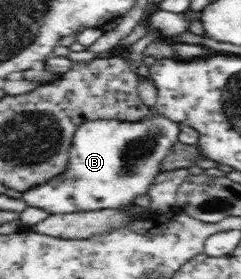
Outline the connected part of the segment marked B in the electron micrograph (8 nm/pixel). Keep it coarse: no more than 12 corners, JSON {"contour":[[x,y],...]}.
{"contour":[[84,121],[69,163],[23,192],[50,215],[148,192],[180,124]]}

